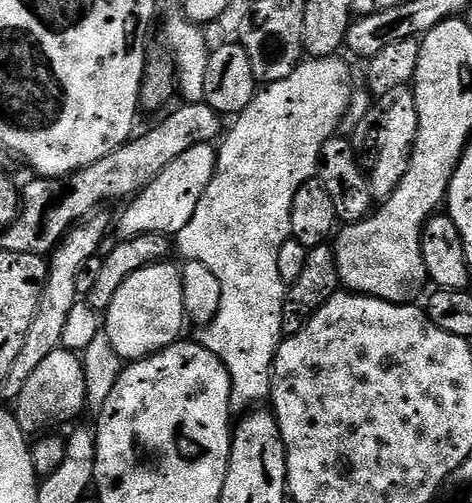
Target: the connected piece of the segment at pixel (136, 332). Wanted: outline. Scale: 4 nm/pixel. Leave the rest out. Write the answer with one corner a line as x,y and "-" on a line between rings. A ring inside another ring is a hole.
169,261
158,262
154,266
140,268
140,272
132,272
120,288
112,296
110,306
104,312
104,331
111,341
112,348
123,360
141,360
168,346
183,337
182,325
187,325
186,309
184,308
184,288
182,287
182,275
179,267
170,266

